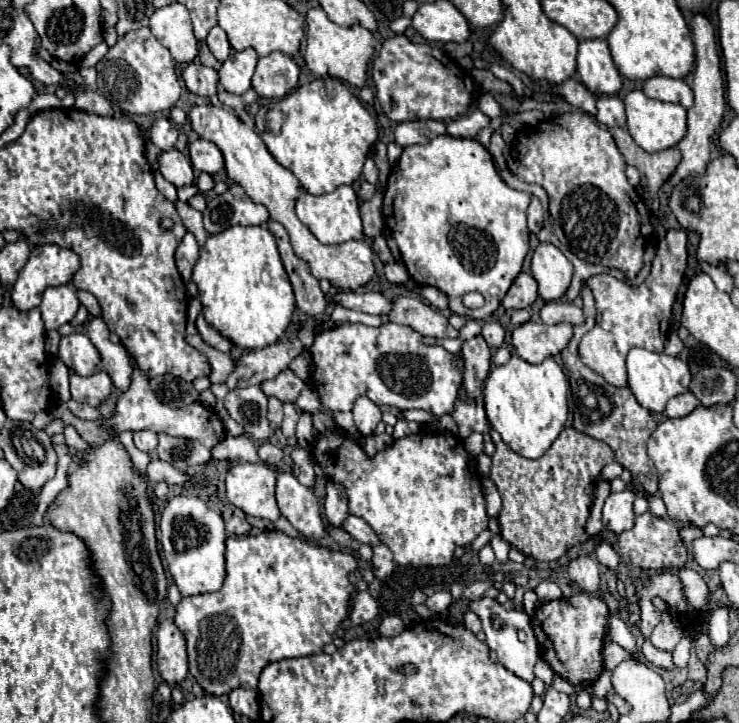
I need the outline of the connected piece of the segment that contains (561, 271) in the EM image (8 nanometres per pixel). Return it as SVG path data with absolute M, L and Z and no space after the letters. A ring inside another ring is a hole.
M540 243L532 255L532 277L544 301L560 299L572 281L572 263L552 243Z

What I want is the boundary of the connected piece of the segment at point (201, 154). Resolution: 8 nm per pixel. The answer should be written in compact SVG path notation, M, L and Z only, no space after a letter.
M196 139L188 145L188 151L190 151L190 161L194 169L210 175L216 175L220 169L224 169L224 157L214 143Z

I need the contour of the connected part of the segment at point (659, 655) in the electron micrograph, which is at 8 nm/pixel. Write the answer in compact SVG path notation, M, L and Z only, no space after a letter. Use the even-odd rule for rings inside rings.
M644 641L644 645L642 645L642 655L644 655L654 667L660 667L660 669L666 669L666 671L668 671L668 669L674 669L672 653L656 649L650 641Z

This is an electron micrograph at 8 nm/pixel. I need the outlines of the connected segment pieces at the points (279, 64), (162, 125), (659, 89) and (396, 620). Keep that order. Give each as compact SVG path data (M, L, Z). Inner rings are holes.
M270 53L258 59L252 89L262 99L282 99L286 97L298 83L298 65L292 57L284 53Z
M160 117L154 121L154 125L150 129L150 141L156 147L160 147L162 151L170 151L174 147L176 139L178 139L178 131L168 117Z
M652 77L644 83L644 93L652 99L680 103L682 107L690 107L694 103L694 93L688 87L684 79L672 79L672 77Z
M388 615L380 623L380 633L382 635L396 635L396 633L402 633L404 629L406 629L406 625L398 615Z

